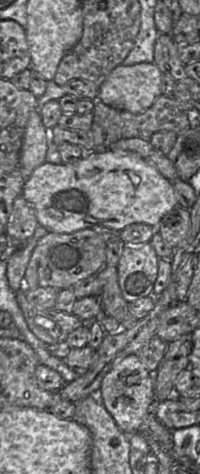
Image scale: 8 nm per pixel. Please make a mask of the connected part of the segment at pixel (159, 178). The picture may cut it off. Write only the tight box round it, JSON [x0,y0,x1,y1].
[22,150,178,233]

